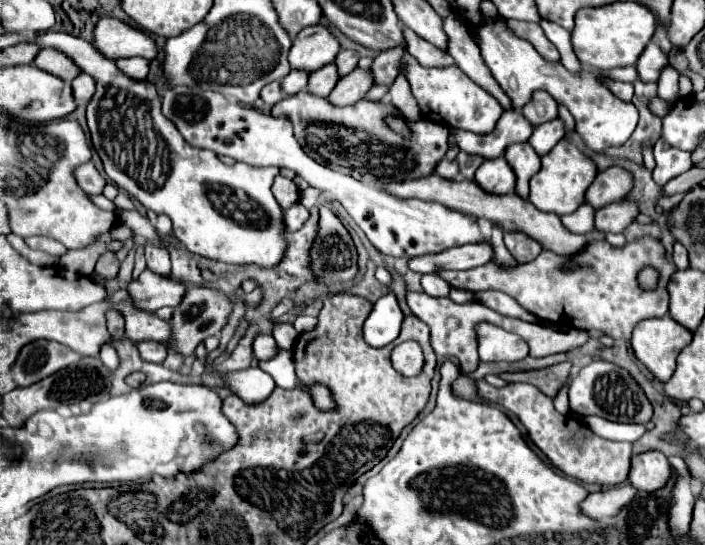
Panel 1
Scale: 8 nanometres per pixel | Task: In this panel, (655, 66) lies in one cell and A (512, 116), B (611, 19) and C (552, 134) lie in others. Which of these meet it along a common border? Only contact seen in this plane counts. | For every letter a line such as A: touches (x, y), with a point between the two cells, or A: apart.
A: apart
B: touches (642, 52)
C: apart

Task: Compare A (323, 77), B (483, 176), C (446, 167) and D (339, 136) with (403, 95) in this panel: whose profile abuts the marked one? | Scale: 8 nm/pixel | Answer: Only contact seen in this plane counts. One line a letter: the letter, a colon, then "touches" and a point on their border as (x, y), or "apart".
A: apart
B: apart
C: apart
D: touches (401, 112)

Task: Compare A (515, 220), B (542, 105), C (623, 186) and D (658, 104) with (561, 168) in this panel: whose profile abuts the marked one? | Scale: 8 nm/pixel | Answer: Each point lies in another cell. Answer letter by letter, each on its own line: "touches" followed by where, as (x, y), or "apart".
A: touches (543, 210)
B: apart
C: touches (589, 186)
D: apart

